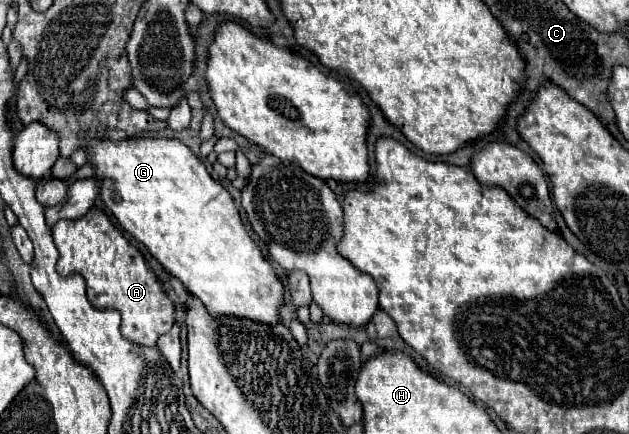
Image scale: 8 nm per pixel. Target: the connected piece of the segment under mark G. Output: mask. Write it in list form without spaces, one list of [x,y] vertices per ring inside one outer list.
[[[130,138],[130,140],[118,140],[118,142],[94,142],[94,146],[86,146],[86,148],[90,150],[90,162],[96,166],[96,176],[102,180],[100,196],[102,196],[104,204],[110,208],[110,212],[116,216],[120,226],[126,232],[130,232],[136,240],[140,240],[150,250],[150,254],[172,276],[176,276],[190,290],[190,294],[194,294],[210,310],[212,316],[216,316],[216,318],[236,316],[236,318],[244,318],[244,320],[252,320],[252,322],[268,324],[268,326],[274,326],[280,322],[280,308],[284,306],[284,282],[280,280],[280,276],[276,274],[272,264],[264,258],[264,254],[262,254],[260,246],[254,242],[254,238],[248,234],[248,230],[240,218],[240,210],[234,204],[232,194],[208,174],[204,162],[192,150],[188,150],[186,144],[182,144],[180,140],[174,140],[174,138]]]

